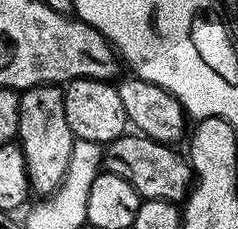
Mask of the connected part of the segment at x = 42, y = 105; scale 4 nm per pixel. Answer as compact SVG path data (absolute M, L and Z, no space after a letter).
M43 83L20 92L18 146L24 154L24 170L28 172L28 185L33 196L47 197L60 188L70 165L73 142L70 121L66 121L63 86Z

